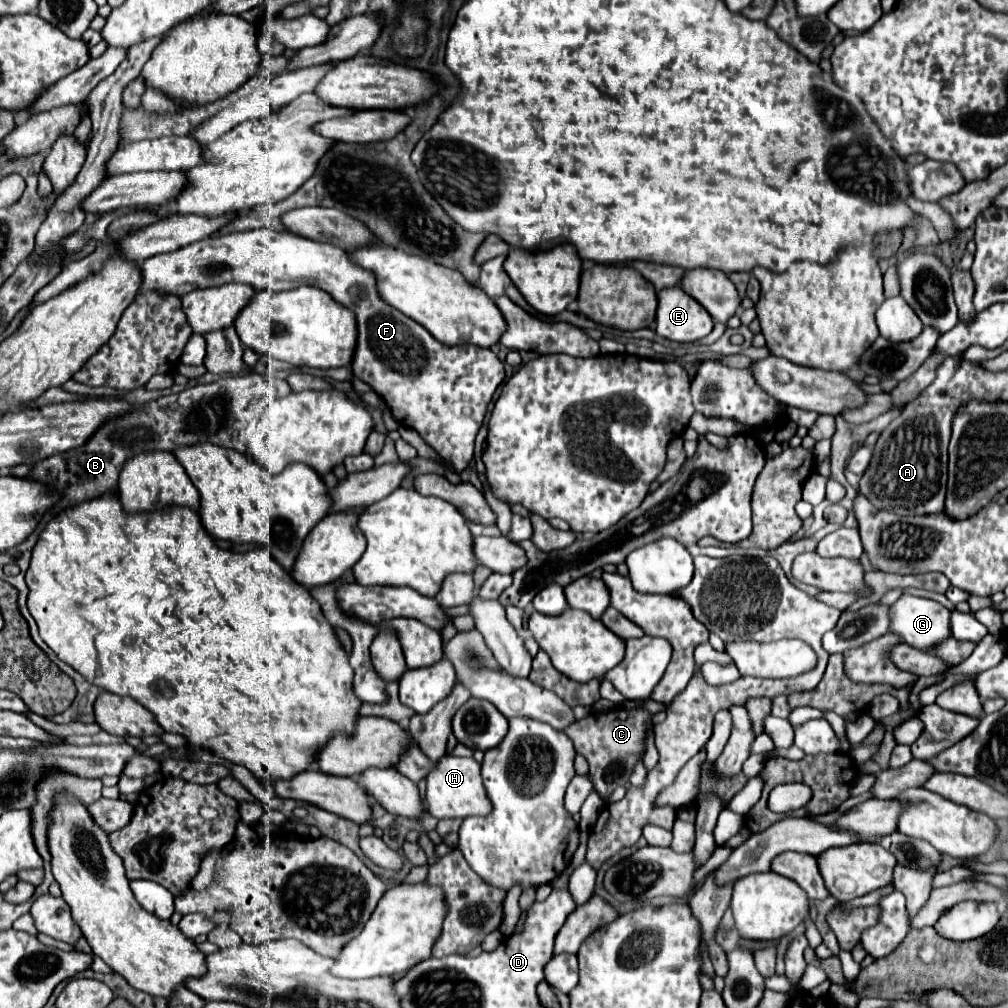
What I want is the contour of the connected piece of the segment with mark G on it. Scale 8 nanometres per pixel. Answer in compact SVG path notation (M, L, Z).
M902 595L888 615L888 631L920 651L930 651L938 641L950 637L950 611L932 599Z

